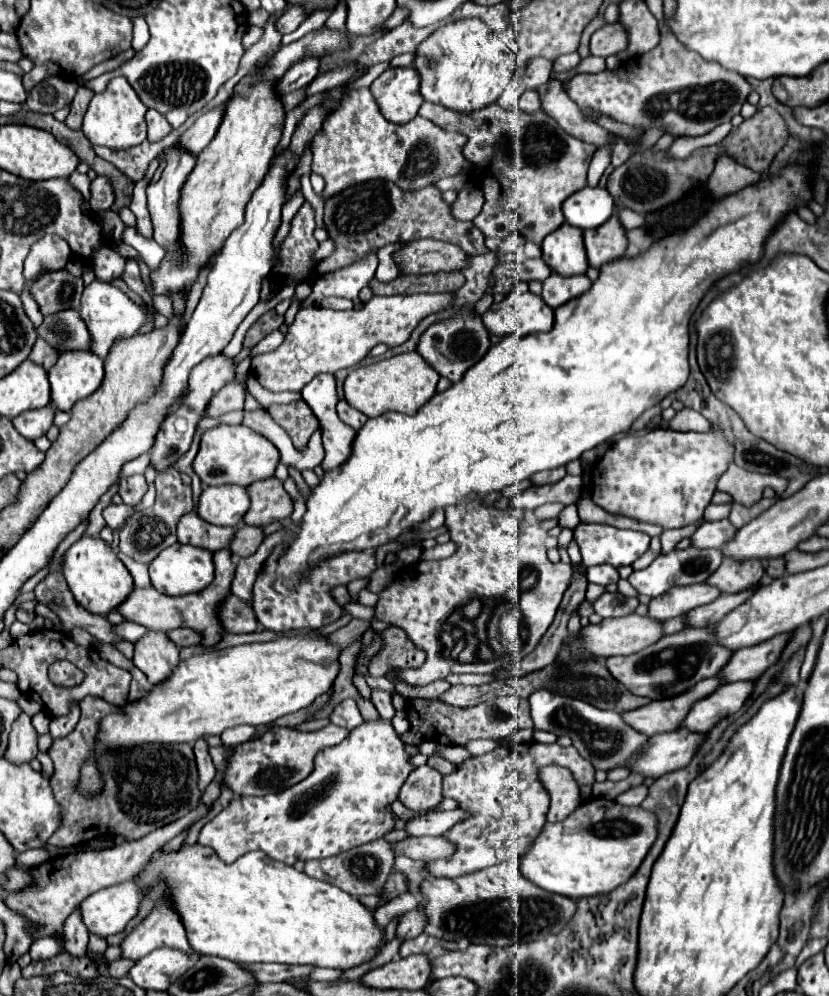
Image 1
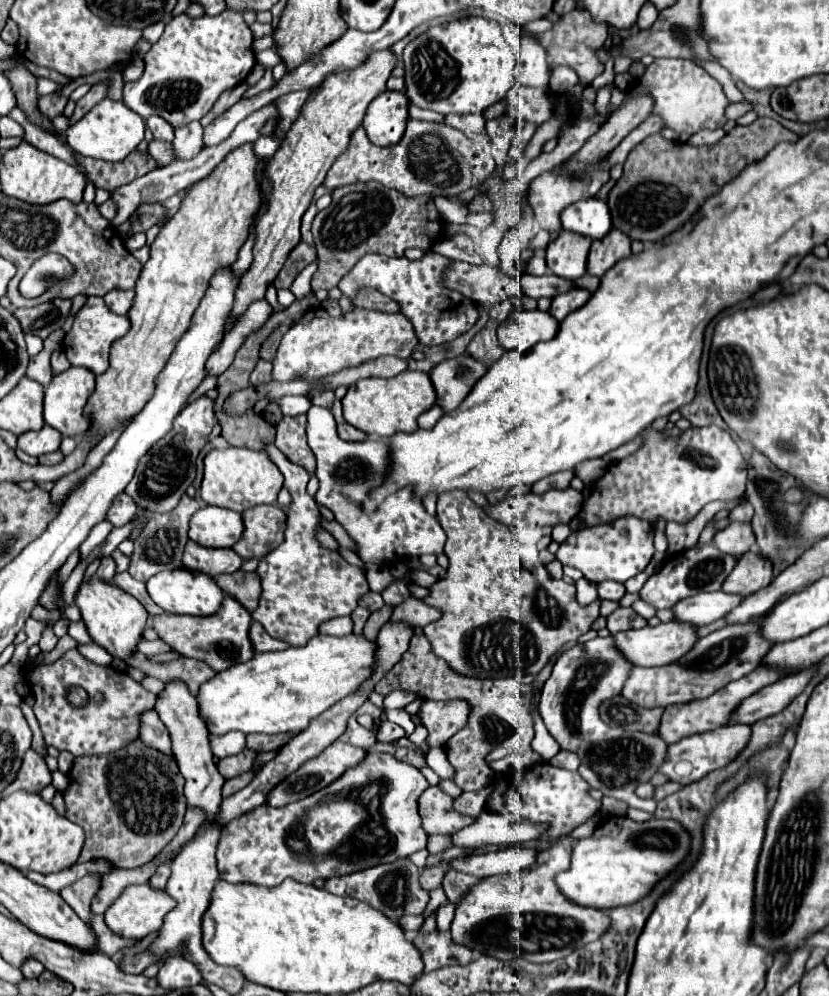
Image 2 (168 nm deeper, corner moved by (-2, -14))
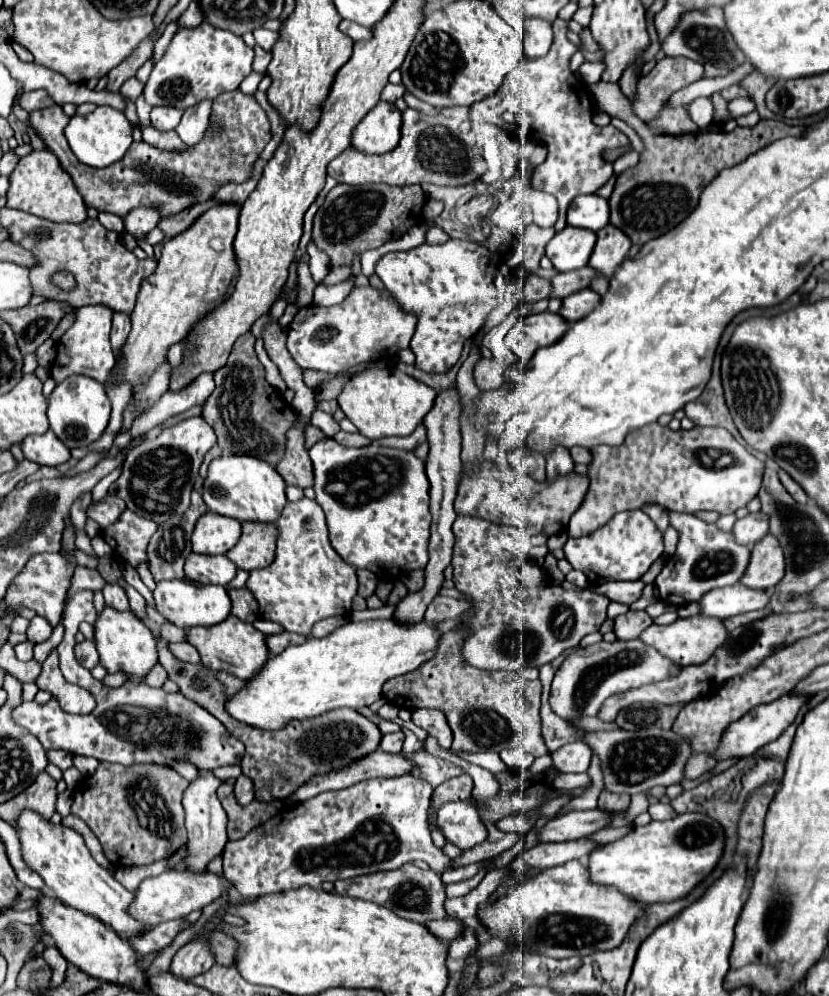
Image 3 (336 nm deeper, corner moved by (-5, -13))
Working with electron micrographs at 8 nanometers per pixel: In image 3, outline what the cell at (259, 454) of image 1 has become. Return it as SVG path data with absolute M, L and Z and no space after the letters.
M229 455L213 459L201 495L205 497L205 503L213 513L237 521L257 523L275 523L277 517L281 515L281 509L287 503L285 481L281 481L281 475L275 471L275 467L247 455Z

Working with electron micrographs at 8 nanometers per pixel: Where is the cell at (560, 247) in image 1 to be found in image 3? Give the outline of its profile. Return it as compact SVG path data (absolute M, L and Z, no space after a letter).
M567 225L547 243L547 257L553 261L557 271L581 269L593 253L595 239L593 231Z

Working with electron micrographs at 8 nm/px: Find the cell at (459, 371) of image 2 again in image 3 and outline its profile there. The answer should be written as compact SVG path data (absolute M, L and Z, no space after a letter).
M457 389L451 391L441 391L435 399L433 409L425 415L423 425L427 429L427 441L429 441L429 455L427 455L427 477L431 483L429 495L431 495L431 539L429 539L429 563L425 567L425 585L423 589L409 593L403 597L397 605L395 619L401 623L419 623L425 615L427 605L433 601L433 597L439 593L443 587L443 569L451 563L453 555L453 531L451 525L455 521L455 511L453 511L453 501L457 493L457 485L461 479L461 433L459 433L459 415L461 415L461 403L459 403L459 393Z

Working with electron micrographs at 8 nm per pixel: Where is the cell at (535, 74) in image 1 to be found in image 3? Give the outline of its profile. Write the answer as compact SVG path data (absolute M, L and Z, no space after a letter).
M525 17L525 53L527 57L541 57L553 43L551 23L539 17Z

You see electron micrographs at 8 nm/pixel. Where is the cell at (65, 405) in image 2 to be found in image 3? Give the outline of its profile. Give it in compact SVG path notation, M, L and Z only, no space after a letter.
M81 375L67 377L65 381L61 381L61 385L55 387L55 391L49 397L47 417L51 429L69 449L89 447L93 441L97 441L109 423L109 415L111 415L111 403L105 393L105 385L93 381L91 377Z

